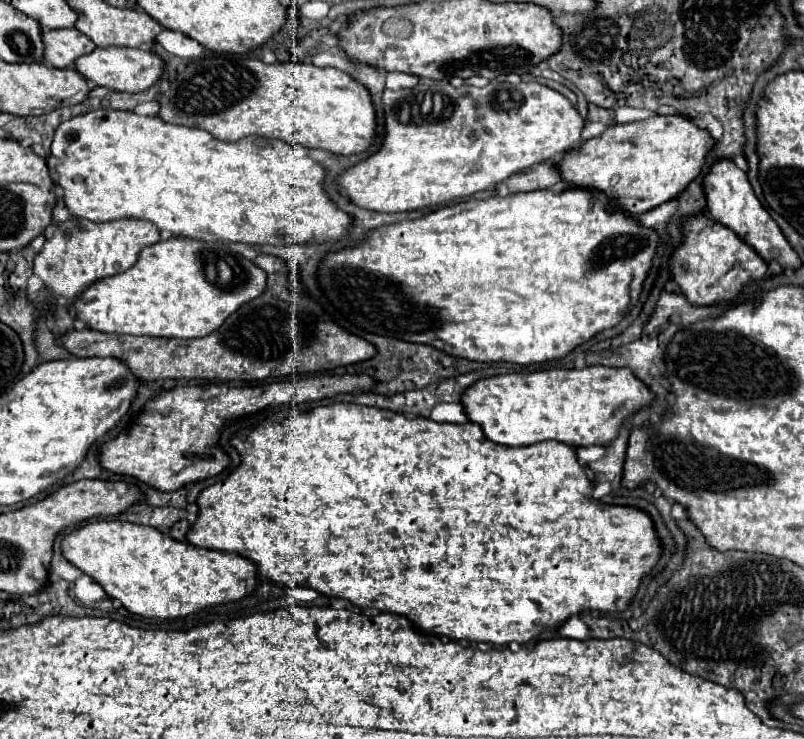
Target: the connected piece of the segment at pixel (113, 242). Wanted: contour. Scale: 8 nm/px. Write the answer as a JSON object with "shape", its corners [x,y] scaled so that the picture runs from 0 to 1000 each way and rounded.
{"shape":[[[87,295],[70,303],[65,322],[57,322],[55,336],[42,349],[42,371],[72,401],[92,406],[114,382],[159,365],[172,341],[199,325],[197,309],[182,298],[137,298],[112,300],[107,295]]]}

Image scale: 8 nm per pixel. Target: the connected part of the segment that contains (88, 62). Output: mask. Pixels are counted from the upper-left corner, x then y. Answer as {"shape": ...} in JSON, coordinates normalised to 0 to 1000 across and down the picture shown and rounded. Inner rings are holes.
{"shape":[[[134,62],[134,65],[117,65],[109,76],[100,76],[92,92],[119,116],[129,116],[147,124],[177,124],[199,106],[204,84],[189,70],[179,70],[172,65]]]}

